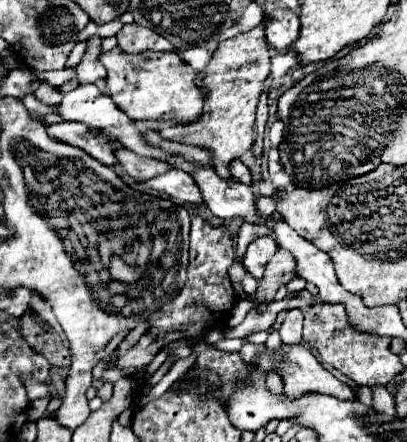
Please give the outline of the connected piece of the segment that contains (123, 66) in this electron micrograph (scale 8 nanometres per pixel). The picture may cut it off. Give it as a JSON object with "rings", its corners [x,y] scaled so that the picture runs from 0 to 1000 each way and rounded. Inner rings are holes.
{"rings":[[[280,106],[265,120],[246,124],[251,147],[265,161],[265,215],[275,229],[329,274],[359,269],[359,274],[403,274],[403,269],[432,269],[432,274],[472,274],[491,260],[501,238],[501,215],[491,197],[482,192],[482,161],[462,152],[452,138],[437,133],[428,115],[408,120],[344,120],[319,124],[305,120],[295,106]],[[418,129],[428,133],[428,147],[418,147]]]}

